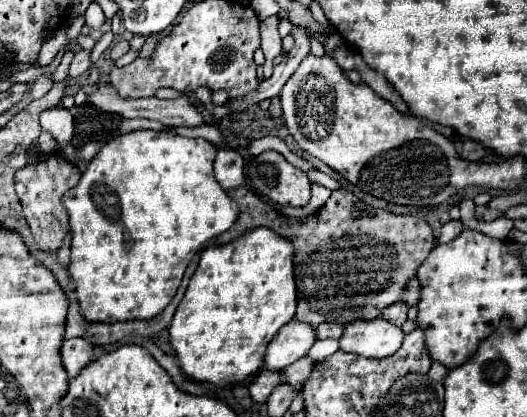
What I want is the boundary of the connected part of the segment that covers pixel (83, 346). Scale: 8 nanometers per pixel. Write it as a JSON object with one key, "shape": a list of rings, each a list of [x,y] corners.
{"shape":[[[86,338],[64,340],[60,348],[60,358],[68,376],[74,378],[74,374],[78,374],[78,370],[82,370],[86,362],[94,360],[94,346]]]}

